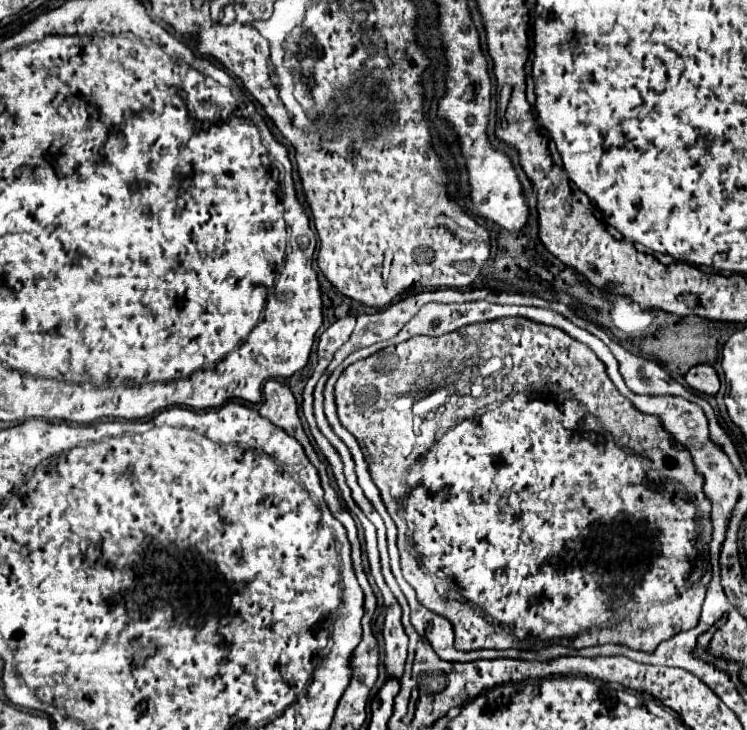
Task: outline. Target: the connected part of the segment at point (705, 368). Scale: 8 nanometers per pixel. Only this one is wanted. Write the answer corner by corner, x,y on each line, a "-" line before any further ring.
698,364
698,366
690,368
688,374
684,376
684,380
692,390
696,390
700,394
706,394
706,396
714,396
718,392
718,388
720,388
718,374
708,364

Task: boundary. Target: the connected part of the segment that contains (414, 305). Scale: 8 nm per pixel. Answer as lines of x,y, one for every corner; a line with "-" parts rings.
438,288
438,290
430,290
430,292
420,292
420,294
416,294
416,296
408,296
408,298
400,300
400,302
396,302
396,304
390,304
390,306
384,308
384,310
378,310
376,314
360,314
354,332
352,332
352,336
350,336
350,340
334,354
334,360
330,362
330,366
326,368
326,372
330,372
330,368
340,366
340,362
342,362
348,354
364,348
364,346
372,346
372,344
376,344
376,342
394,338
394,336
402,330
402,326
404,326
424,304
428,304
428,302
466,302
466,296
464,296
464,290
452,290
452,288
444,288
444,290
442,290
442,288

